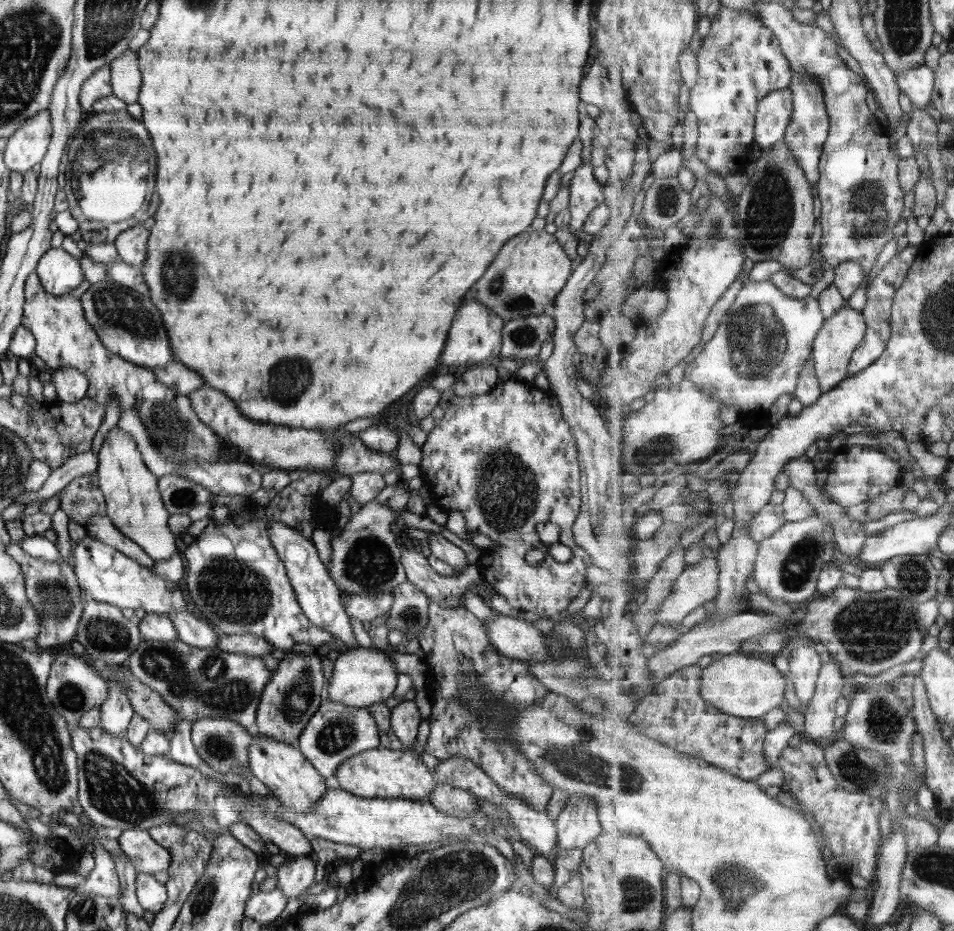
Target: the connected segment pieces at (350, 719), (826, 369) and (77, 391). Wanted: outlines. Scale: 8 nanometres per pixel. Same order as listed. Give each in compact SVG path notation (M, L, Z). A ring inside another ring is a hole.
M324 699L318 711L312 715L312 718L306 723L303 732L299 734L296 747L300 749L302 755L314 766L314 769L316 769L320 776L331 782L332 779L334 780L334 775L336 775L336 771L344 763L344 760L355 755L357 756L359 752L380 747L380 734L378 732L380 730L376 725L376 720L366 707L348 707L342 703Z
M856 307L843 308L836 316L829 318L823 331L815 342L813 355L817 362L817 373L824 392L830 392L852 376L851 366L855 352L867 338L870 324L866 313L856 310Z
M62 367L51 375L51 383L57 392L58 402L78 402L87 393L88 379L75 368Z

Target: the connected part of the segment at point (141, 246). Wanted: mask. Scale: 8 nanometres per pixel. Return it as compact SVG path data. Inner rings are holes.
M143 221L131 229L126 228L125 231L122 231L114 241L120 259L141 269L146 262L148 236L149 229L144 228Z

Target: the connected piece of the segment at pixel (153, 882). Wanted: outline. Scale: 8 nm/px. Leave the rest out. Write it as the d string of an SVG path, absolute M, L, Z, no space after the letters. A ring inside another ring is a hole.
M146 872L137 873L135 880L138 903L144 911L160 913L168 900L166 885L160 883L154 875Z

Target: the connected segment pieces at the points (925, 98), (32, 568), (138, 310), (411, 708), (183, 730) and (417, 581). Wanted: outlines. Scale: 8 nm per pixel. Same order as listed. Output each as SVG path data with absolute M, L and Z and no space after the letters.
M924 64L918 68L897 72L904 92L908 93L918 107L925 109L935 100L937 72L934 67Z
M12 540L4 549L20 565L25 580L26 594L31 605L39 612L42 619L42 634L38 634L36 644L41 651L48 651L50 647L70 643L80 623L84 602L80 600L81 588L74 579L70 562L50 562L34 558L22 550L19 541Z
M107 278L88 287L81 297L81 305L84 318L93 326L102 344L125 361L152 370L175 360L161 312L149 295Z
M408 696L405 701L392 708L391 713L391 727L394 730L394 734L409 750L413 742L416 741L418 725L423 718L419 714L415 702L408 700Z
M178 719L175 728L167 734L170 741L167 757L184 766L193 767L204 775L218 776L219 772L204 764L204 760L200 760L199 752L191 741L191 726L192 721Z
M396 538L396 541L401 548L401 563L408 581L426 593L430 601L442 603L451 609L465 607L464 590L483 578L477 565L469 564L452 576L442 576L430 566L421 552L408 548L400 539Z

